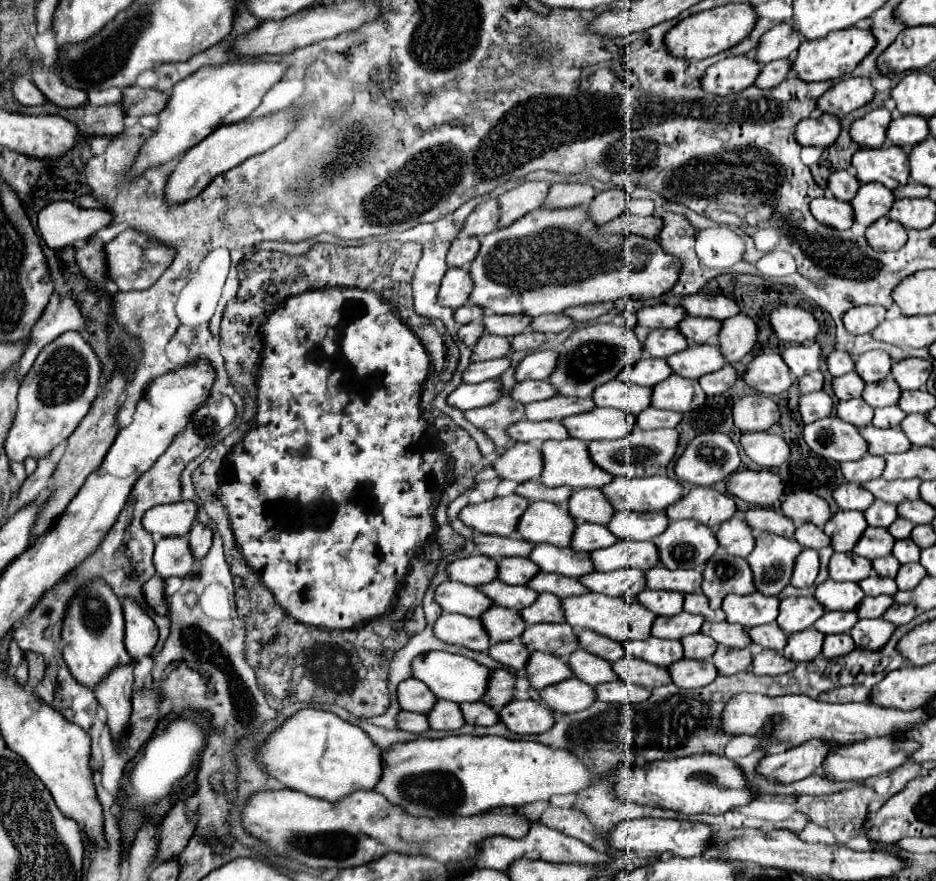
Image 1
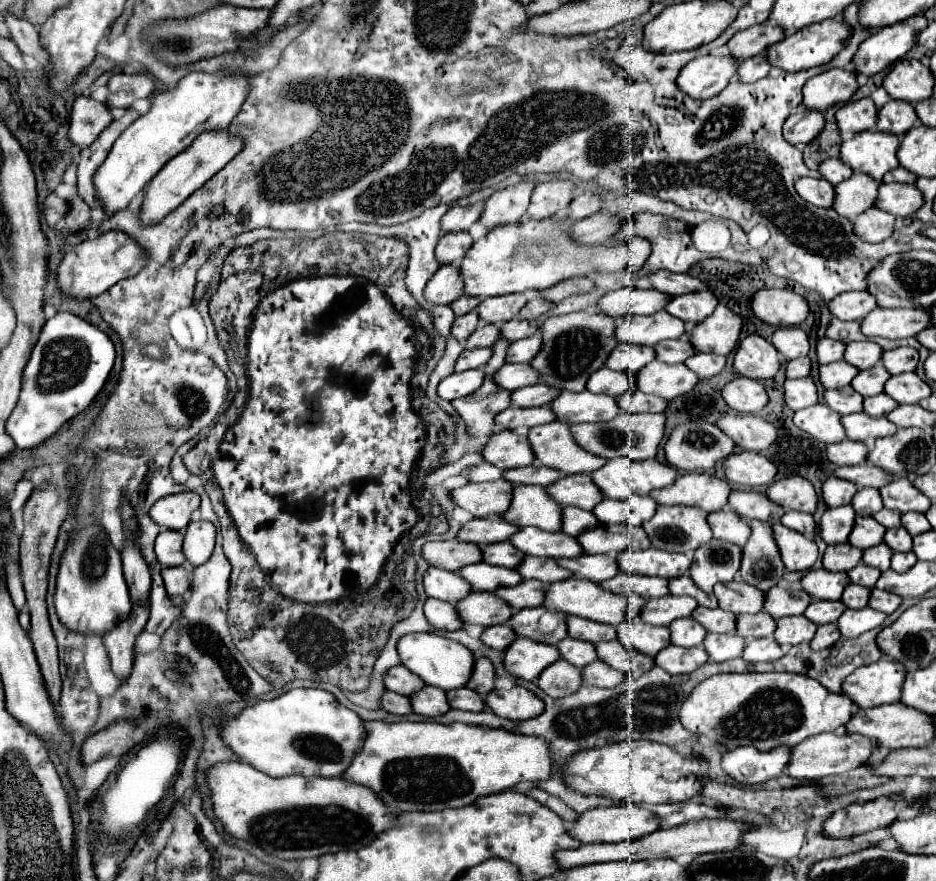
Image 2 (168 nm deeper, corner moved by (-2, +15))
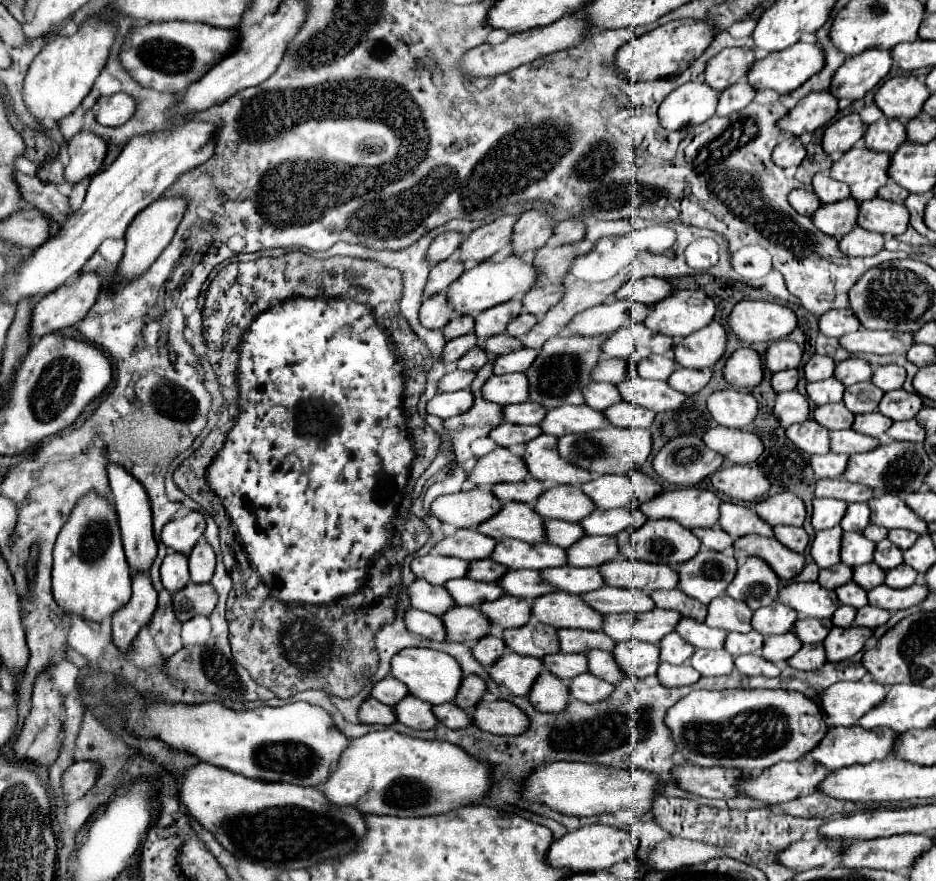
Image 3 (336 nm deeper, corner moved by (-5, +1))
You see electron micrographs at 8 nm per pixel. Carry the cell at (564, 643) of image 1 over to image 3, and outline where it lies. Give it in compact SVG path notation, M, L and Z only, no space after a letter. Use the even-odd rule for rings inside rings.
M530 621L516 629L504 629L502 635L508 649L518 655L530 655L542 659L548 653L558 653L556 629L538 621Z

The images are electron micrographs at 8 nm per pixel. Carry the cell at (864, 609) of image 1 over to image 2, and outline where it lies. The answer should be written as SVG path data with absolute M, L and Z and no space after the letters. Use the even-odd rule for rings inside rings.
M849 585L841 599L849 609L863 609L867 605L869 597L871 597L871 589L867 589L863 585Z

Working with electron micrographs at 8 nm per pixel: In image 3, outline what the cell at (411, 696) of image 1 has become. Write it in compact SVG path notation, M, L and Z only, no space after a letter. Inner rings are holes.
M386 677L382 681L378 681L374 687L372 687L372 697L378 699L380 703L384 705L390 705L394 707L398 701L402 701L404 697L408 695L408 689L404 687L404 683L400 683L398 679L394 677Z

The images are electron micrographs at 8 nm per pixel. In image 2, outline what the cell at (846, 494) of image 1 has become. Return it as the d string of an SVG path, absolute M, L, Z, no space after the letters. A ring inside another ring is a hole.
M829 477L823 483L823 501L827 503L827 507L849 505L855 493L857 485L851 485L851 481L843 481L839 477Z

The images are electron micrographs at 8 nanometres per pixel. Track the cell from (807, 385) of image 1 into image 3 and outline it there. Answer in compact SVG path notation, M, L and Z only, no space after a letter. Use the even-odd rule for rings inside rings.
M786 369L786 371L774 373L772 379L770 379L770 383L772 383L772 389L776 393L780 393L780 391L792 391L796 387L796 383L798 383L798 371L796 369Z

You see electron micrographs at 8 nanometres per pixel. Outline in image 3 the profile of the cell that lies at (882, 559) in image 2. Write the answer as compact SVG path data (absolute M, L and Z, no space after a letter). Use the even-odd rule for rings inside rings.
M866 563L862 567L854 567L852 571L854 571L852 581L858 583L864 591L870 591L870 589L882 585L884 583L884 575L886 575L876 563Z

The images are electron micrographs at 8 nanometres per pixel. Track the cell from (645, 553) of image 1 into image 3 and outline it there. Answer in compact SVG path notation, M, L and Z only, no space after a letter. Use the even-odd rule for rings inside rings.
M584 535L566 549L566 559L572 567L600 567L616 557L620 557L620 551L614 537Z

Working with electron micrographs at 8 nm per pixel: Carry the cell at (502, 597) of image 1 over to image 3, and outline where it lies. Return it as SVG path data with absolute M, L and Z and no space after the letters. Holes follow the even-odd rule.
M468 577L446 581L444 587L456 605L472 605L472 607L478 607L484 601L496 601L504 593L502 587L496 583L482 583Z

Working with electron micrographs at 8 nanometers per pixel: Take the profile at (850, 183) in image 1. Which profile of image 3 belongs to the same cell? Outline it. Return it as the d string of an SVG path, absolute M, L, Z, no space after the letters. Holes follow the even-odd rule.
M816 173L812 179L812 189L820 203L834 203L850 197L850 189L846 183L840 183L824 173Z

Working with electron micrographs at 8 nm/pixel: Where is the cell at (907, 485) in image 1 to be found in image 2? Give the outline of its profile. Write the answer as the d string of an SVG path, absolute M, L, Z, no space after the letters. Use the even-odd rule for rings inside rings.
M869 463L853 465L853 467L837 467L833 475L849 479L859 487L875 487L875 489L881 489L883 485L889 485L893 481L891 473L883 473L883 469Z

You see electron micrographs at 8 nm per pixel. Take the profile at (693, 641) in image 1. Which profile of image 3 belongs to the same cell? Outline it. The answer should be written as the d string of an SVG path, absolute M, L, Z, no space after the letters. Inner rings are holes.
M678 633L666 635L658 647L660 647L660 661L670 663L670 665L682 665L694 653L694 647L686 641L682 641L682 637L678 637Z

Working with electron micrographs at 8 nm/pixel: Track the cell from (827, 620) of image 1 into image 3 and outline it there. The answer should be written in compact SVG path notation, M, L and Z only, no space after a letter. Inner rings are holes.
M796 619L794 623L794 633L804 645L822 643L830 629L832 629L830 619Z

